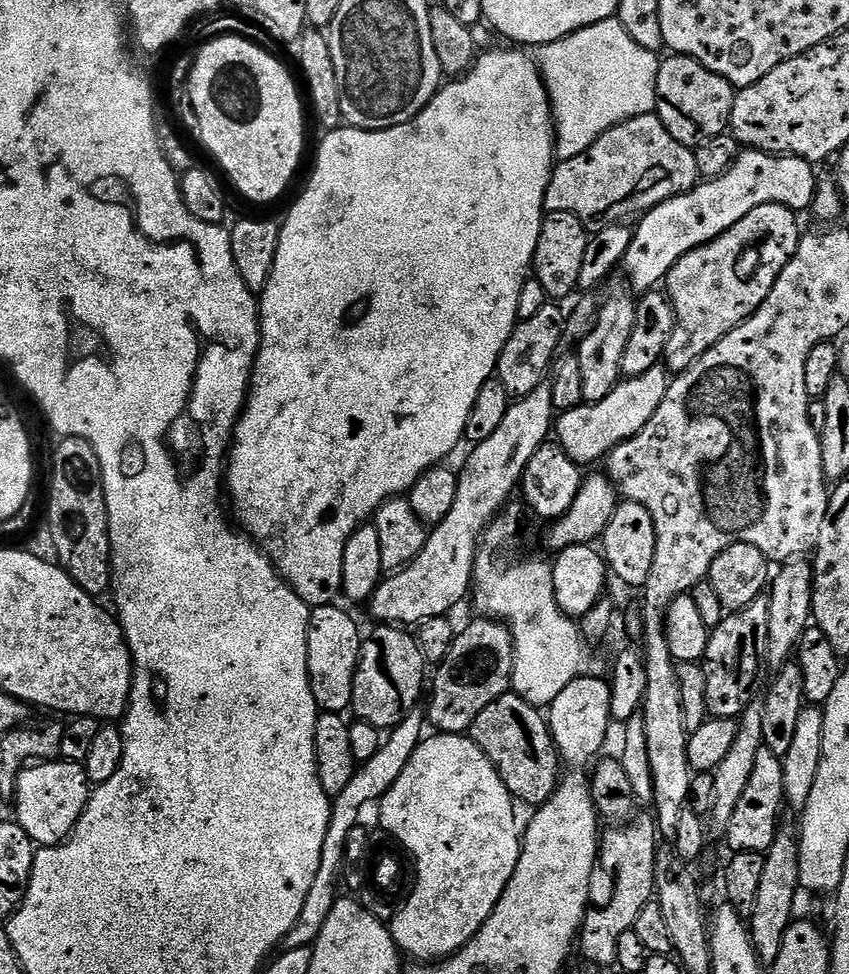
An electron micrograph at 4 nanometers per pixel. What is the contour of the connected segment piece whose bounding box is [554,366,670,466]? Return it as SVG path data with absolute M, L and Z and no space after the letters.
M664 366L621 379L616 388L602 398L602 402L579 404L569 412L559 413L554 420L555 439L578 465L587 466L595 460L603 461L618 445L639 434L646 422L658 414L658 406L662 406L662 398L666 398L669 383L670 372Z

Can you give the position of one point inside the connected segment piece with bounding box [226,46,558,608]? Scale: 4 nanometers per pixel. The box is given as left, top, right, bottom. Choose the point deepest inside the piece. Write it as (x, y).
(396, 284)

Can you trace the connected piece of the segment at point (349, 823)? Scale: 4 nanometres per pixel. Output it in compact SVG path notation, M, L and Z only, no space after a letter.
M425 703L416 704L410 715L393 729L387 738L381 743L378 754L373 758L363 761L356 769L354 778L350 780L346 789L333 797L331 820L327 826L326 838L323 840L322 858L319 860L319 868L316 871L314 883L310 888L310 893L303 903L302 914L299 921L287 932L281 940L281 949L285 952L290 950L311 947L315 943L318 934L325 925L326 918L329 917L330 910L338 899L338 886L340 887L340 877L343 875L345 858L345 844L348 841L350 830L359 825L360 812L366 804L372 801L379 801L388 792L390 786L398 780L398 775L406 768L406 763L410 760L410 755L417 749L424 738L427 725L428 708Z

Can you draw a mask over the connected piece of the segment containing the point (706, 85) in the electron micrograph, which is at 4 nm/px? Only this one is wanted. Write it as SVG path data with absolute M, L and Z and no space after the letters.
M668 54L660 60L655 115L660 117L666 130L678 138L678 142L695 146L729 131L736 94L737 89L732 87L731 82L702 66L702 62L693 56Z

